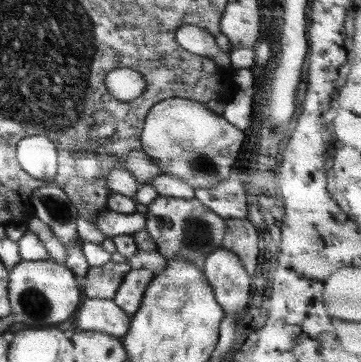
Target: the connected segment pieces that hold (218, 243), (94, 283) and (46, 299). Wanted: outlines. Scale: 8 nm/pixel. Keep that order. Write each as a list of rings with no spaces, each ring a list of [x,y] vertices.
[[[159,195],[148,205],[145,230],[154,239],[157,251],[166,260],[178,257],[195,262],[196,258],[206,258],[223,246],[223,238],[227,231],[224,219],[198,201],[196,197],[185,199]]]
[[[112,260],[102,266],[90,267],[82,282],[84,294],[89,299],[113,299],[130,269],[127,262]]]
[[[50,258],[45,261],[19,262],[9,273],[8,280],[11,314],[16,316],[16,324],[12,326],[12,332],[40,330],[68,320],[80,304],[79,287],[78,277],[65,264],[57,263]]]

